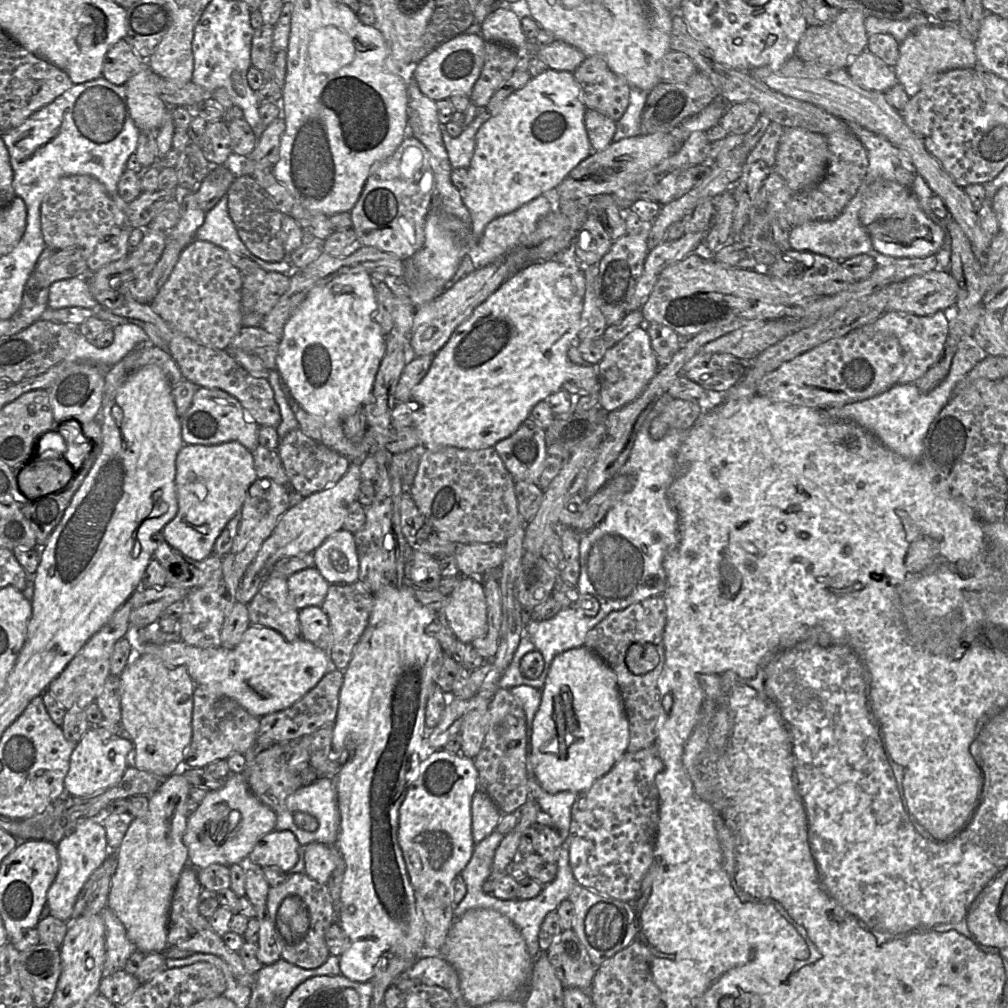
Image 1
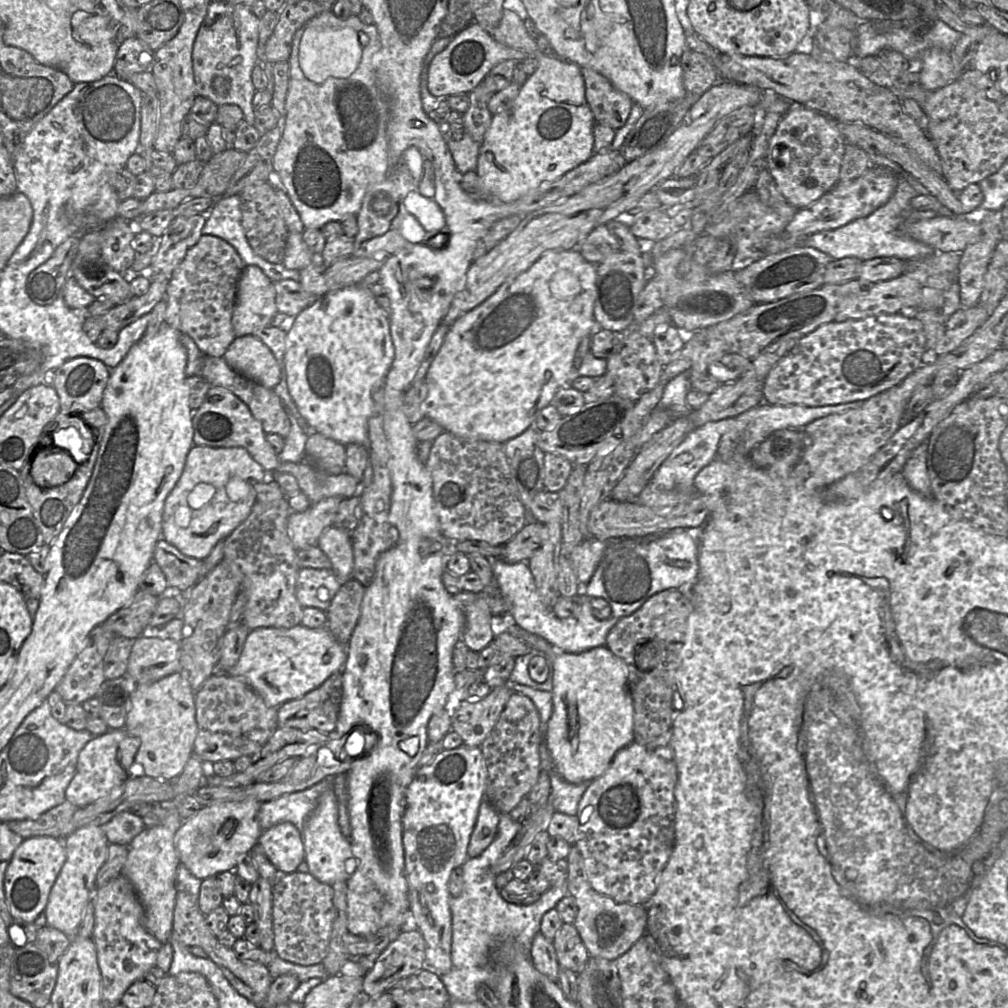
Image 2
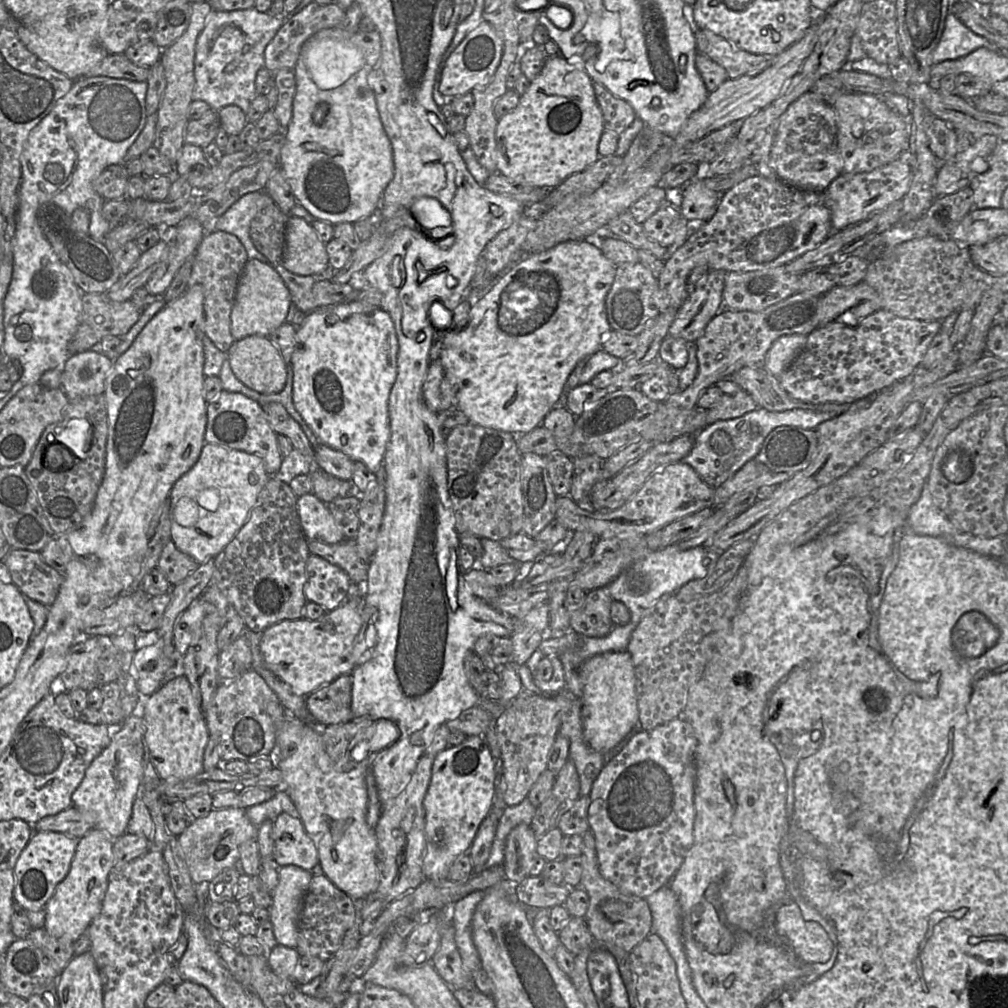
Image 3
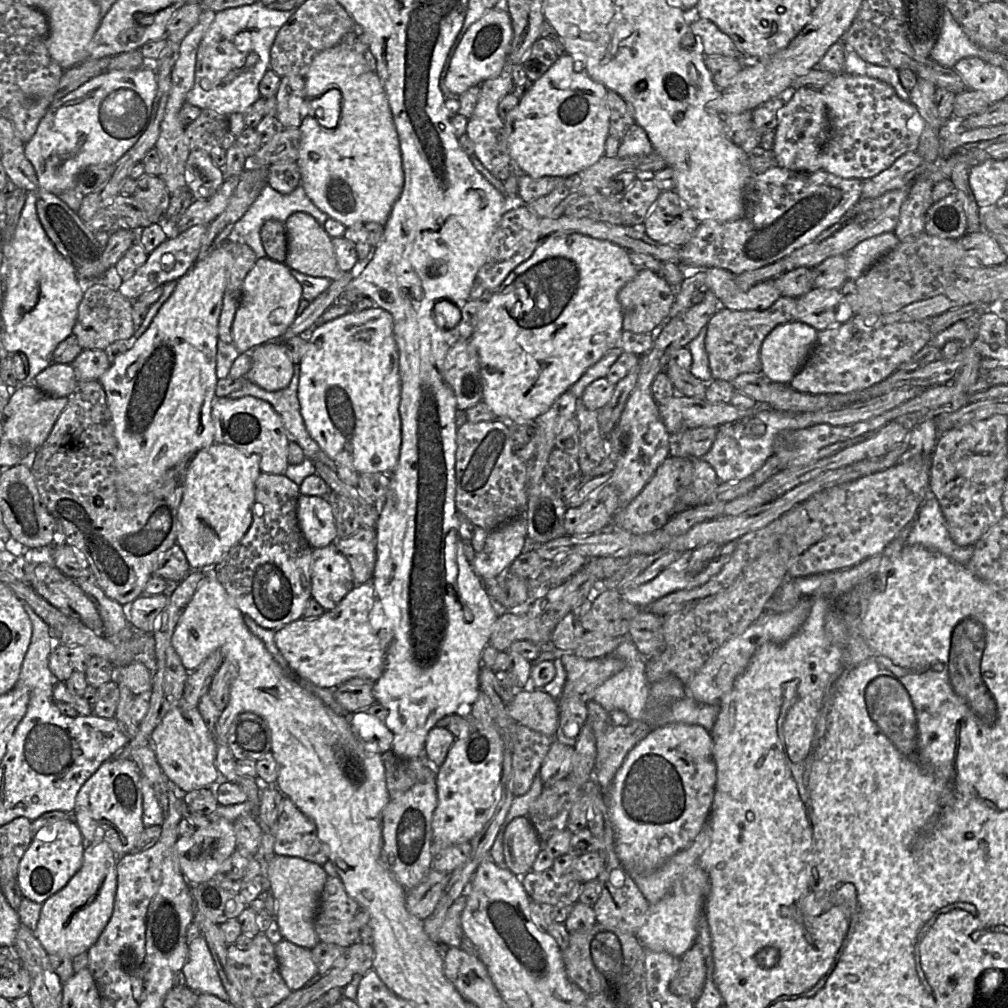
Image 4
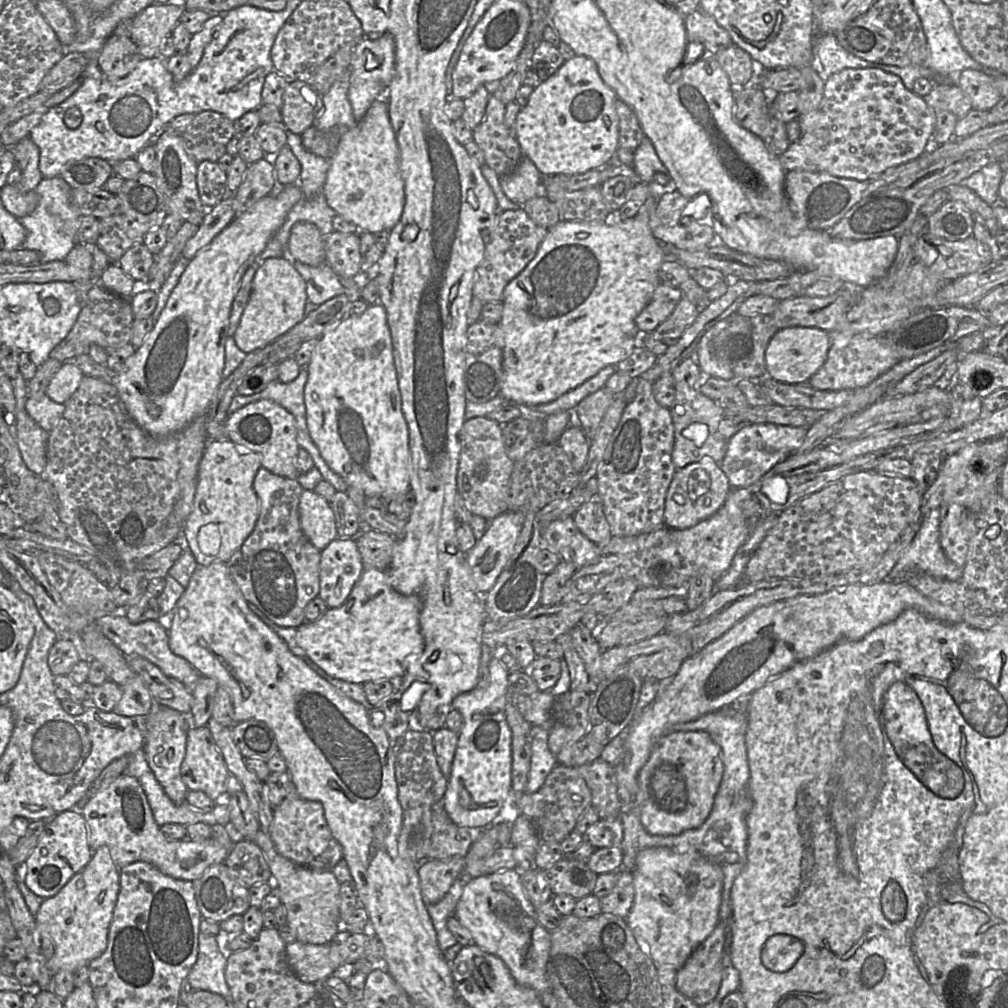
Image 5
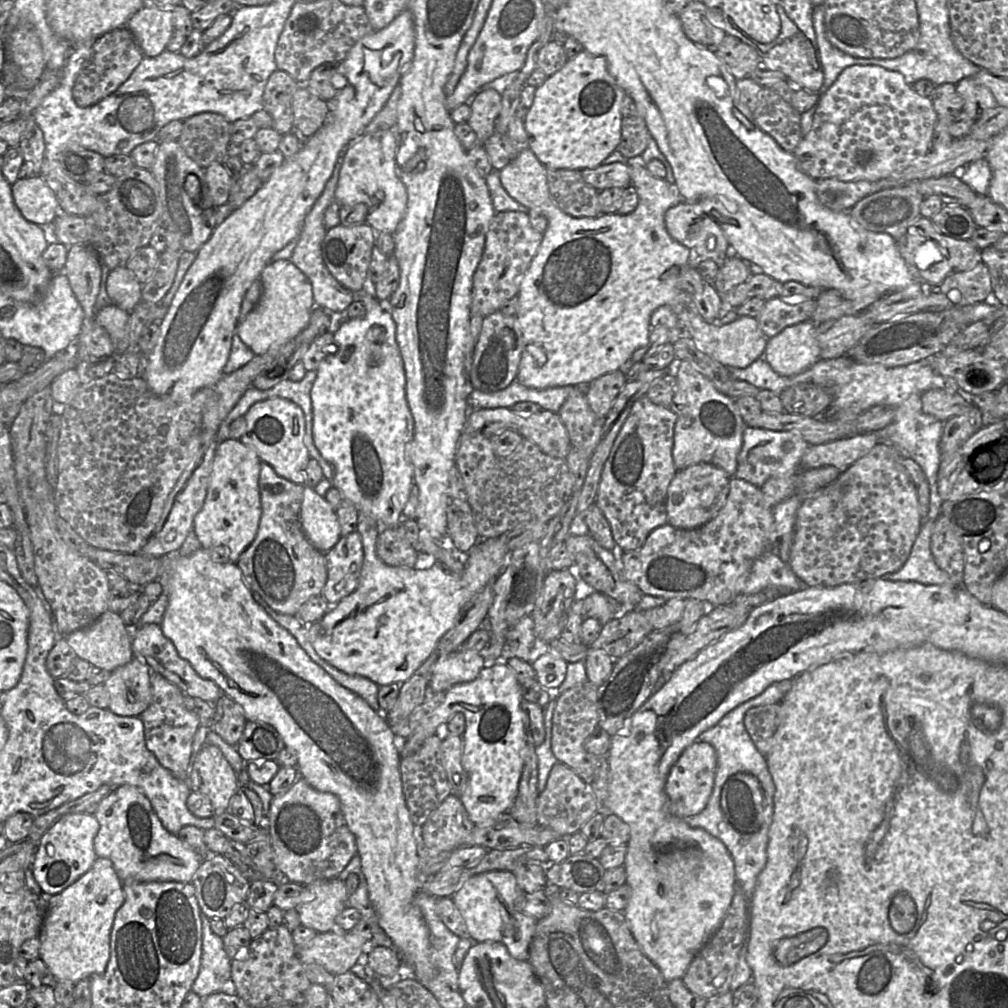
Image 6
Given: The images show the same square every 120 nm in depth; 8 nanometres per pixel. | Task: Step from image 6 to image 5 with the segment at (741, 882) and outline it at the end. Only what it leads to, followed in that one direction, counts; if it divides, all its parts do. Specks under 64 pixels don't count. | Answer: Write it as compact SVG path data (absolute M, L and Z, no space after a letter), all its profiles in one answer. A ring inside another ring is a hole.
M744 701L731 704L696 720L674 725L673 731L706 732L721 748L723 776L712 810L704 823L695 829L686 830L678 835L650 835L641 824L637 804L621 802L619 818L623 825L623 840L620 845L623 852L623 868L632 873L637 853L644 848L667 847L677 853L696 851L722 868L724 873L722 898L729 898L733 882L747 861L747 817L753 807L749 791L750 768L746 747L747 716L743 703Z

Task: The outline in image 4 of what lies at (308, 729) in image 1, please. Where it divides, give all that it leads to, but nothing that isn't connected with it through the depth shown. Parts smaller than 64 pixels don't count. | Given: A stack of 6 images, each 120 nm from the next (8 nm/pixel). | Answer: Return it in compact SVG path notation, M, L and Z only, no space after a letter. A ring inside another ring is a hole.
M362 678L350 679L335 688L334 698L349 714L366 712L367 708L376 702L373 696L375 682Z

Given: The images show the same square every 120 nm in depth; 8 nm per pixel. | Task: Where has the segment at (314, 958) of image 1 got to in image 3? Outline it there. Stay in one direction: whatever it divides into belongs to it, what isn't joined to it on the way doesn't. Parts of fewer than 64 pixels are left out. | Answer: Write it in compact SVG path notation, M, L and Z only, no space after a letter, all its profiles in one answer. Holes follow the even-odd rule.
M313 874L299 914L295 949L301 957L313 956L326 962L340 948L345 933L355 923L355 901L324 874Z

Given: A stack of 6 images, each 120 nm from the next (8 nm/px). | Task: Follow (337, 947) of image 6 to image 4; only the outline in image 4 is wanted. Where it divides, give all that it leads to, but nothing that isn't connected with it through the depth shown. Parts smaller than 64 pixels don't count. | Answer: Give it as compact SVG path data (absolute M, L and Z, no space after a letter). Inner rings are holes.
M282 940L275 945L275 954L281 976L292 992L303 989L307 982L318 975L310 949Z

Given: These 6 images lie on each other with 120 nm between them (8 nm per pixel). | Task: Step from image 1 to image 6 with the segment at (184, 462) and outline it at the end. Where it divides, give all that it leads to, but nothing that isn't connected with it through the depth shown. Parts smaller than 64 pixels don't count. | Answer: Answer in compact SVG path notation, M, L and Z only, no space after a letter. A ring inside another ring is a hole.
M226 439L220 442L215 451L204 505L194 518L193 531L201 548L227 547L230 563L237 562L258 532L262 515L259 489L261 462L257 453L240 440Z

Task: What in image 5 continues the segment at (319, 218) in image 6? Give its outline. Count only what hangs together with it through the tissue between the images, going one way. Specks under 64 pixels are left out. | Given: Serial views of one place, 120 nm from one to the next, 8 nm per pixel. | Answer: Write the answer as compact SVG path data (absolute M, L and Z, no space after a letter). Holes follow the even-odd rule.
M287 131L287 145L300 162L301 174L298 184L303 196L311 198L322 192L329 168L329 160L306 149L302 143L301 135L291 131ZM292 260L292 265L305 280L307 299L311 303L319 306L346 292L346 289L339 281L339 277L326 263L313 267Z

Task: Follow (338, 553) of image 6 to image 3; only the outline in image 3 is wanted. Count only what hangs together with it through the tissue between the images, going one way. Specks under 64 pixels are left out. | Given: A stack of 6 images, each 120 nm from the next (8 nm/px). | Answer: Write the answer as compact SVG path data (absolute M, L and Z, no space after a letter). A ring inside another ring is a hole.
M310 555L306 564L304 595L326 612L338 608L347 598L350 579L346 572L325 559Z

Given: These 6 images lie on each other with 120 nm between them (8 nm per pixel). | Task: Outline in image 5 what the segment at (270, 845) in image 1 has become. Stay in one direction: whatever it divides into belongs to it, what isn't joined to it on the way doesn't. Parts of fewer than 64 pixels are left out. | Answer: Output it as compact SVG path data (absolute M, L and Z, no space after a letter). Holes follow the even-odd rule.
M295 788L273 809L270 838L277 853L302 867L332 871L343 859L342 846L328 827L323 805L317 801L300 798Z

